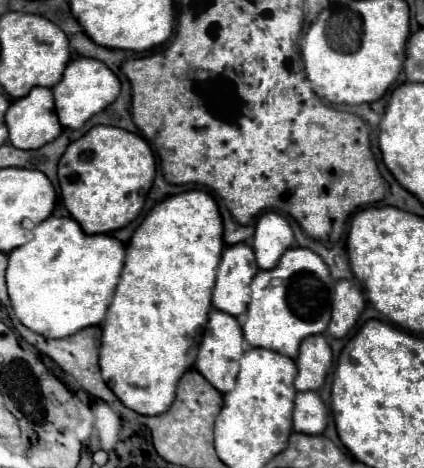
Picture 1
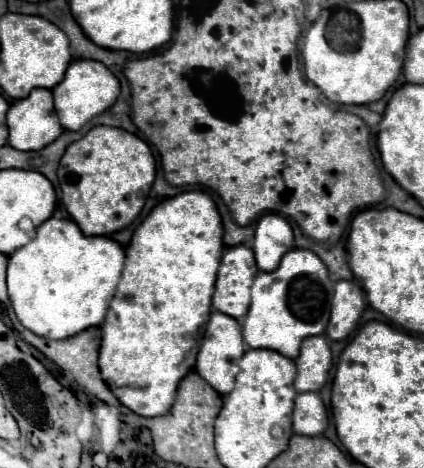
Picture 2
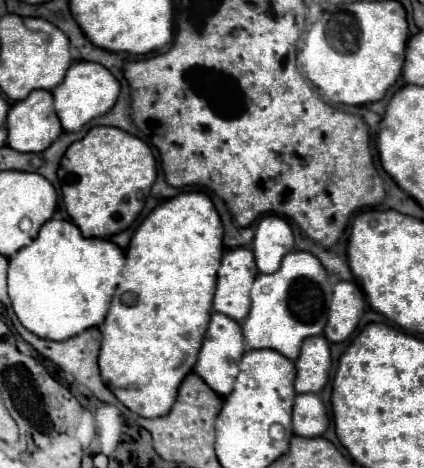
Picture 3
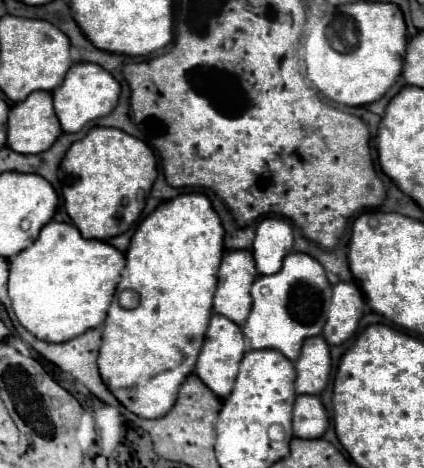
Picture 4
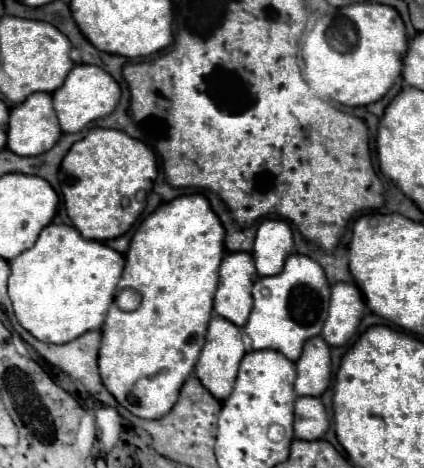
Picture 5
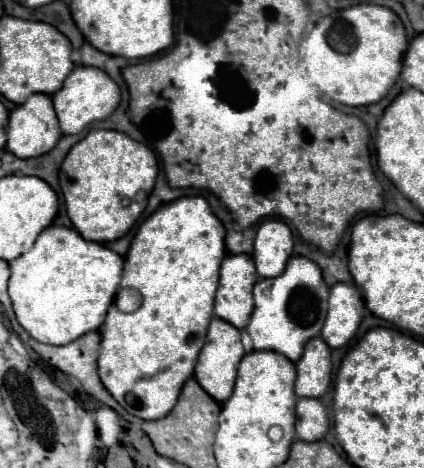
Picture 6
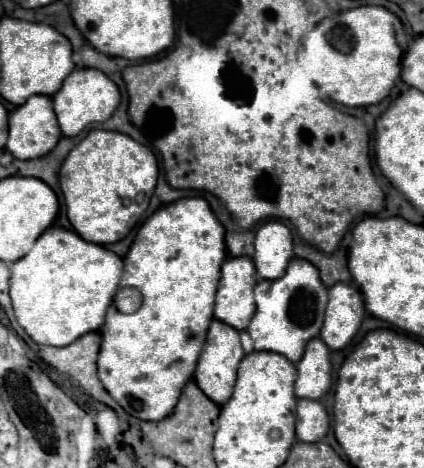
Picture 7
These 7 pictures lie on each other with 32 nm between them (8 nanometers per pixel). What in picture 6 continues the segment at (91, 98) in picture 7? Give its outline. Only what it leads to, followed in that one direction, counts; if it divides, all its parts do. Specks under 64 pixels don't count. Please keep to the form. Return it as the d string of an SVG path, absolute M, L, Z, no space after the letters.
M76 66L64 80L64 86L56 94L52 94L52 100L62 132L78 134L86 124L94 120L104 120L114 112L120 102L120 88L104 70L94 66Z

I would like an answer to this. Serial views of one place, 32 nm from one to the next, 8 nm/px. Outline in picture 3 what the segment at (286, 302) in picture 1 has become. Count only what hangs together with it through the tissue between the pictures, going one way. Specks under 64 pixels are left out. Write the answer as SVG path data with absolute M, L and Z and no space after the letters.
M290 252L274 274L258 274L252 286L252 308L242 322L242 334L250 348L270 348L290 360L300 354L300 344L308 336L324 332L328 322L328 300L332 288L328 274L312 252Z

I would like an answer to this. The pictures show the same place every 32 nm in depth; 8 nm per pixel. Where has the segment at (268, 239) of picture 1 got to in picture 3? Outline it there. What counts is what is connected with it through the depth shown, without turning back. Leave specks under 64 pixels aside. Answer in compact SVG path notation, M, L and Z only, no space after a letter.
M264 216L256 226L252 252L260 272L276 272L280 260L294 248L290 224L280 216Z

